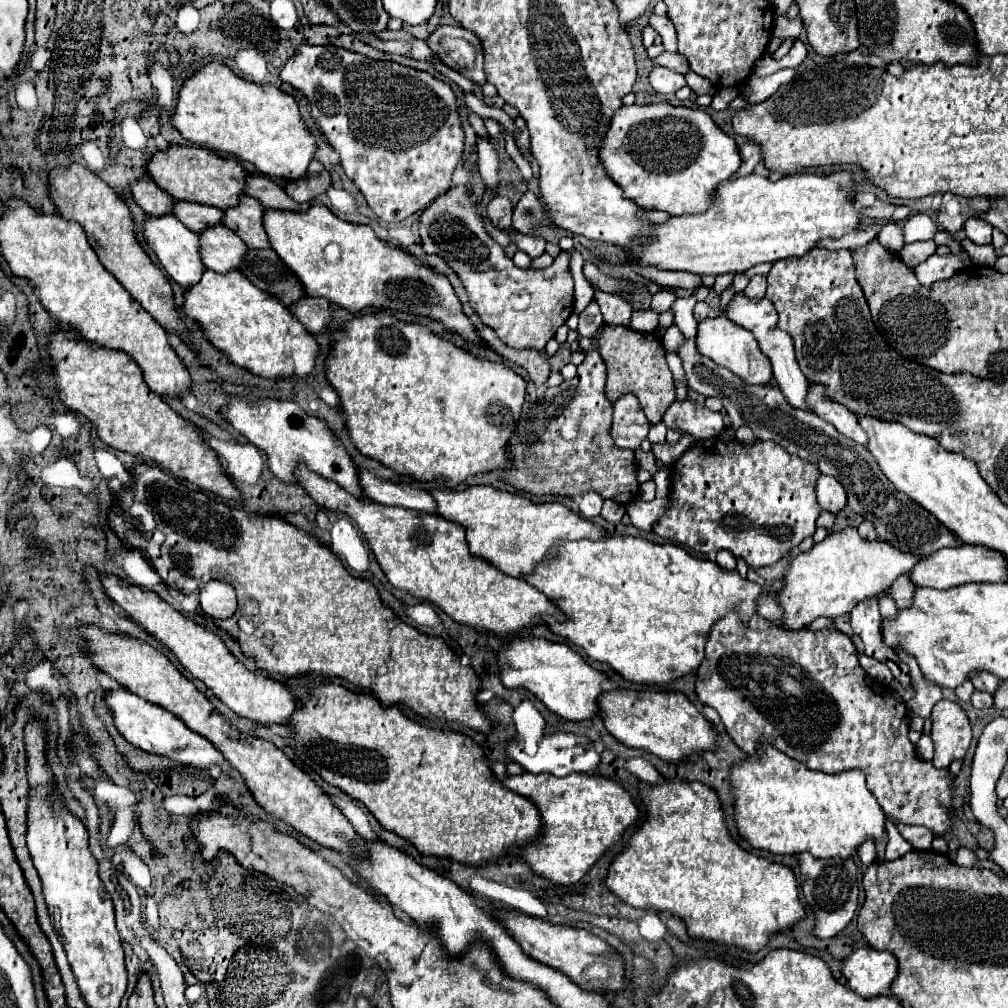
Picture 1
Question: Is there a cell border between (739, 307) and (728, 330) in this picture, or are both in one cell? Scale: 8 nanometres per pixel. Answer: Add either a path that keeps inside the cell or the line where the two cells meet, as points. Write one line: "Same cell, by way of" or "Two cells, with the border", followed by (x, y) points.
Two cells, with the border (723, 311), (726, 317), (729, 317), (734, 323), (754, 334), (760, 351), (770, 360), (773, 378)

